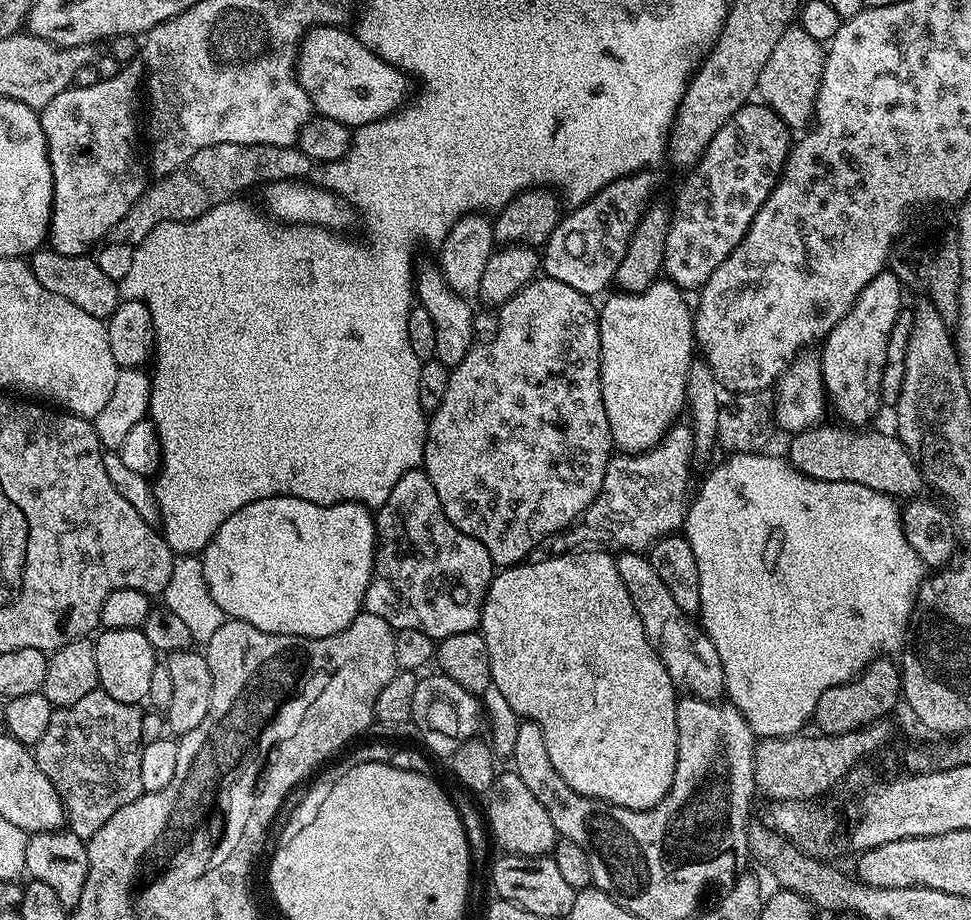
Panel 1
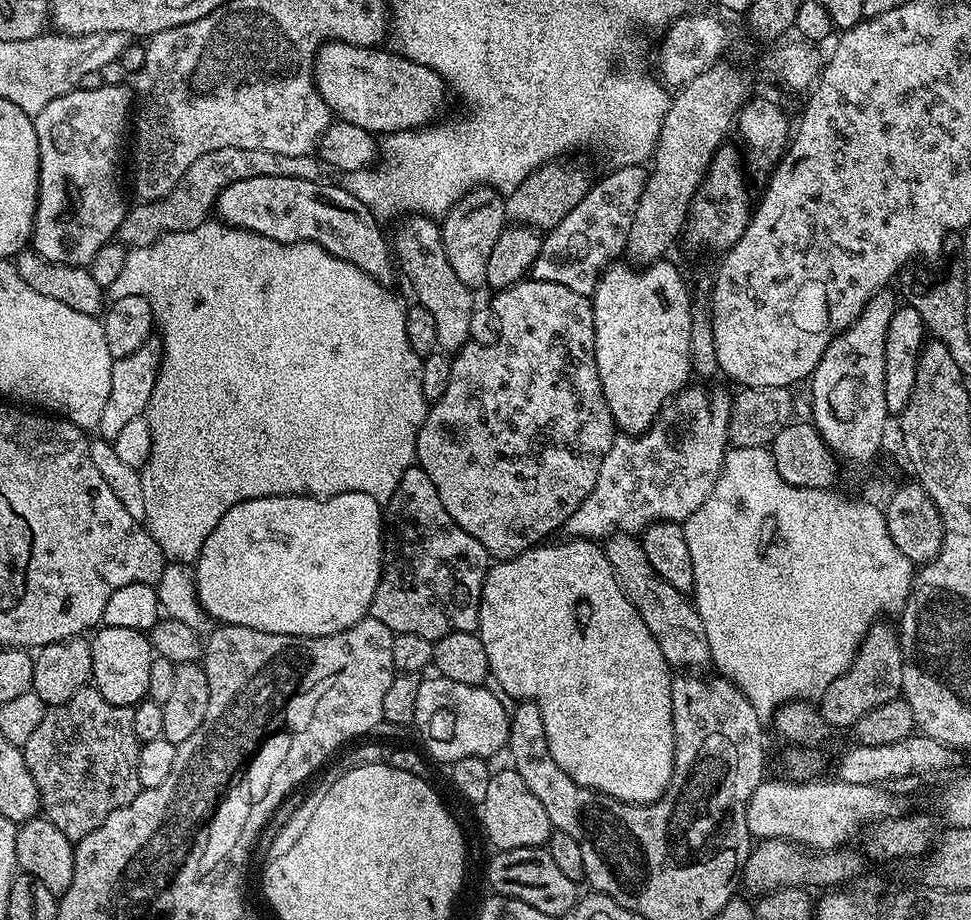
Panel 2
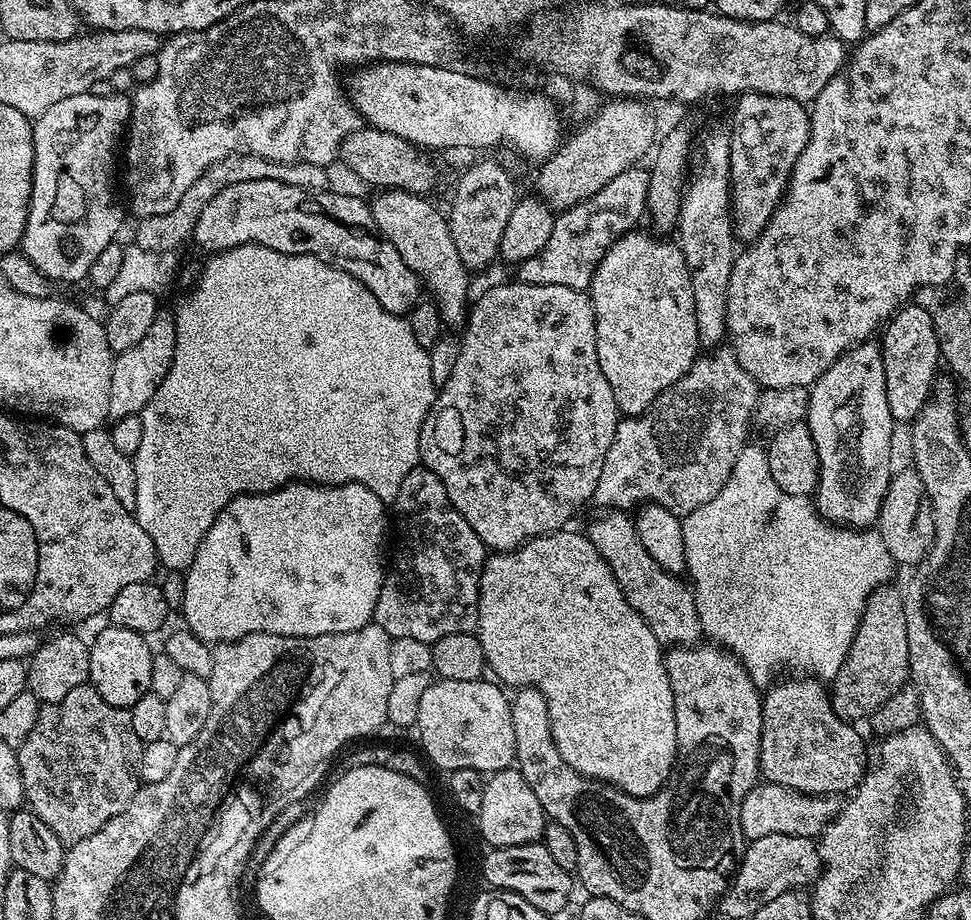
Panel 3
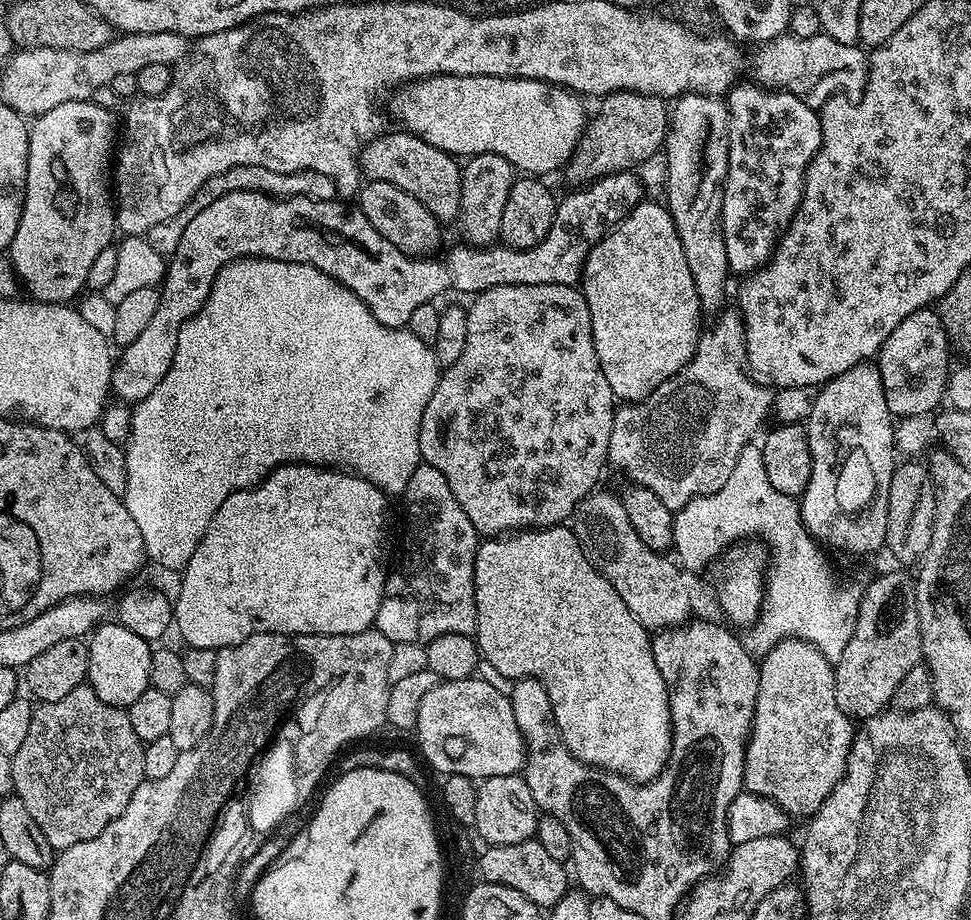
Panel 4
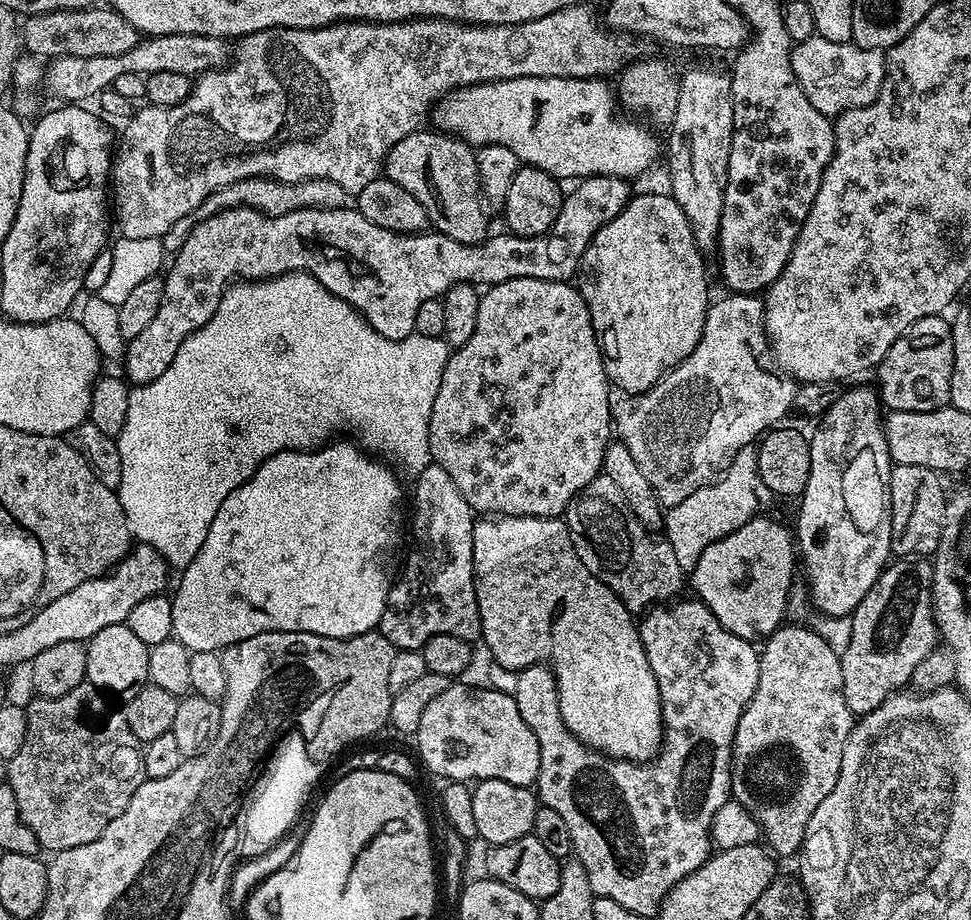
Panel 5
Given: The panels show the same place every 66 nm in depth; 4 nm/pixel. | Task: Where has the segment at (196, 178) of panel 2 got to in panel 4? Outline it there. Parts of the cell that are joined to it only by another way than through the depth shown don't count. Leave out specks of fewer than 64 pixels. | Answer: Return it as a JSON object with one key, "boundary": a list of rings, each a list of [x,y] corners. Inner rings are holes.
{"boundary":[[[234,166],[214,178],[210,178],[206,183],[192,195],[192,201],[184,205],[184,209],[174,218],[166,222],[158,222],[158,226],[150,226],[146,233],[148,245],[152,247],[157,254],[162,257],[171,256],[172,252],[178,246],[178,238],[182,238],[182,230],[211,200],[217,200],[219,196],[226,195],[227,192],[266,192],[271,196],[313,196],[315,200],[335,200],[338,193],[336,184],[326,174],[317,172],[275,172],[266,170],[266,166]]]}

